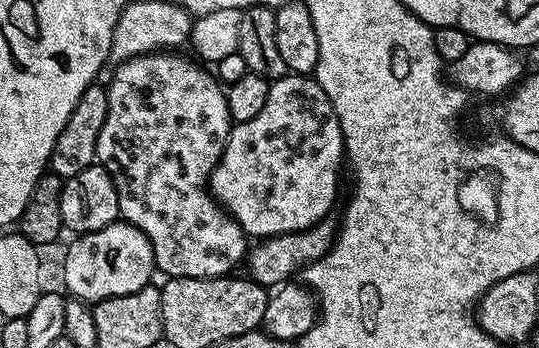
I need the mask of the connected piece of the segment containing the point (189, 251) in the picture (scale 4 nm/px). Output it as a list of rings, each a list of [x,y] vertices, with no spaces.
[[[157,51],[141,54],[138,57],[130,58],[119,64],[114,71],[114,78],[106,89],[108,95],[108,119],[104,119],[104,127],[100,130],[98,140],[97,164],[102,165],[112,175],[116,195],[118,196],[118,212],[121,220],[130,225],[135,225],[140,231],[146,233],[146,238],[152,243],[154,252],[154,264],[159,274],[166,273],[167,278],[171,277],[224,277],[235,272],[238,264],[245,262],[248,257],[248,238],[245,231],[240,227],[232,214],[227,213],[214,199],[210,192],[210,173],[218,166],[224,155],[224,147],[230,138],[232,122],[228,103],[226,102],[226,89],[216,80],[213,72],[205,73],[197,60],[189,61],[181,57],[178,51]]]

